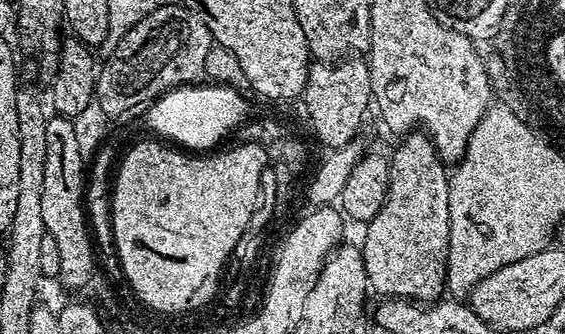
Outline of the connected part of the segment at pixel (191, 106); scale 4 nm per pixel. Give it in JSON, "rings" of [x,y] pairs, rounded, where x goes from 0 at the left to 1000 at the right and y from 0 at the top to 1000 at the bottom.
{"rings":[[[324,257],[287,281],[273,302],[255,344],[264,380],[274,395],[271,401],[287,416],[297,410],[296,419],[336,452],[368,452],[437,359],[442,338],[439,308],[423,269],[400,257],[361,257]]]}

